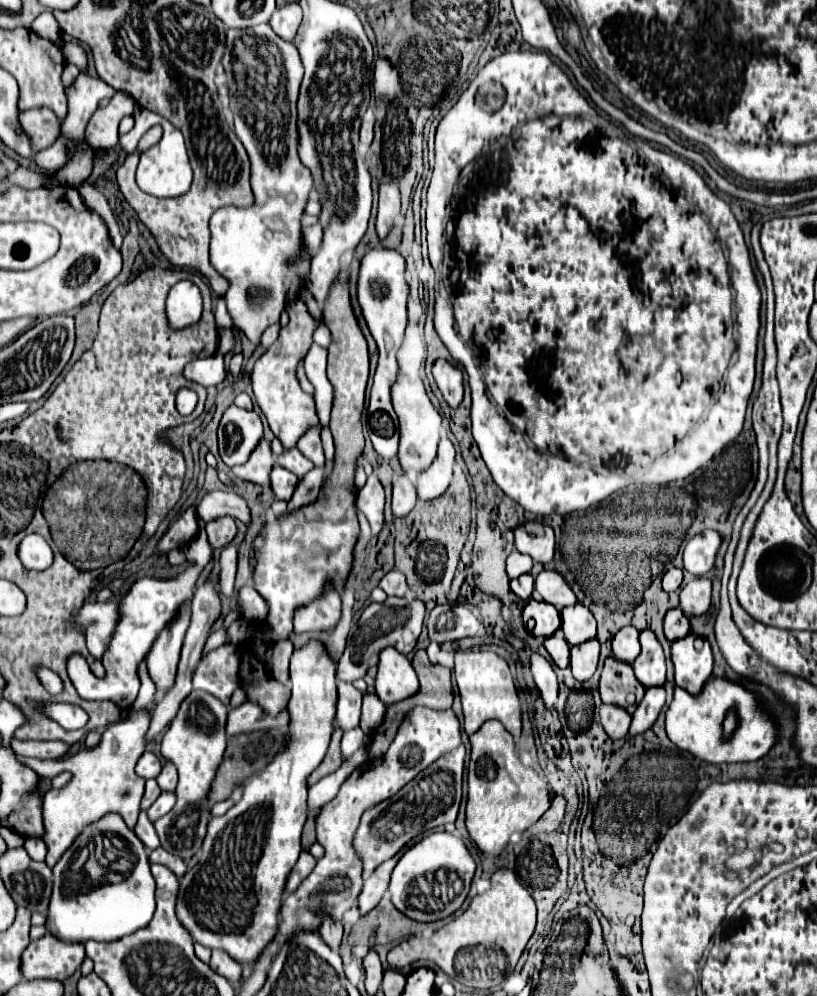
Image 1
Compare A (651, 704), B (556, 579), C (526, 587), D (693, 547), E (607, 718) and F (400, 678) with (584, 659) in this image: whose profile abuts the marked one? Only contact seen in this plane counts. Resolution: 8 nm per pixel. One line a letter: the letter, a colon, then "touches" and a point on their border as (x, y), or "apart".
A: apart
B: apart
C: apart
D: apart
E: apart
F: apart

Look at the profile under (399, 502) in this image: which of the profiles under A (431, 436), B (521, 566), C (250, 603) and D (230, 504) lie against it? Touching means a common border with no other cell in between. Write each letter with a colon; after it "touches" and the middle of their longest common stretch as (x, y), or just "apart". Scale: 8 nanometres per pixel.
A: touches (407, 476)
B: apart
C: apart
D: apart

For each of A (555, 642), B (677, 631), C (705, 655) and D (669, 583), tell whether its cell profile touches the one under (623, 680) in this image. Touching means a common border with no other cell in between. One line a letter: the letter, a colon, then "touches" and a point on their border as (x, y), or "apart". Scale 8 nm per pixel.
A: apart
B: apart
C: apart
D: apart

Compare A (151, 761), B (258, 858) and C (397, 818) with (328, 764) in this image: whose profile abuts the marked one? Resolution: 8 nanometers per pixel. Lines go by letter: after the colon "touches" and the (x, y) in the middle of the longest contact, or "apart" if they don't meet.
A: apart
B: touches (323, 758)
C: apart

